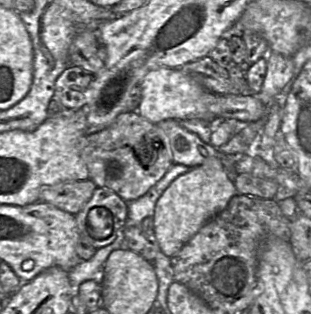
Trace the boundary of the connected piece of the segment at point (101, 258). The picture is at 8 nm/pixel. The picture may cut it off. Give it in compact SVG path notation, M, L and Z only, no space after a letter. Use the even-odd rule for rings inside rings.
M124 228L121 229L116 239L109 245L97 250L89 260L82 260L69 271L69 280L74 288L78 288L83 282L95 279L102 284L103 267L110 254L124 247Z

